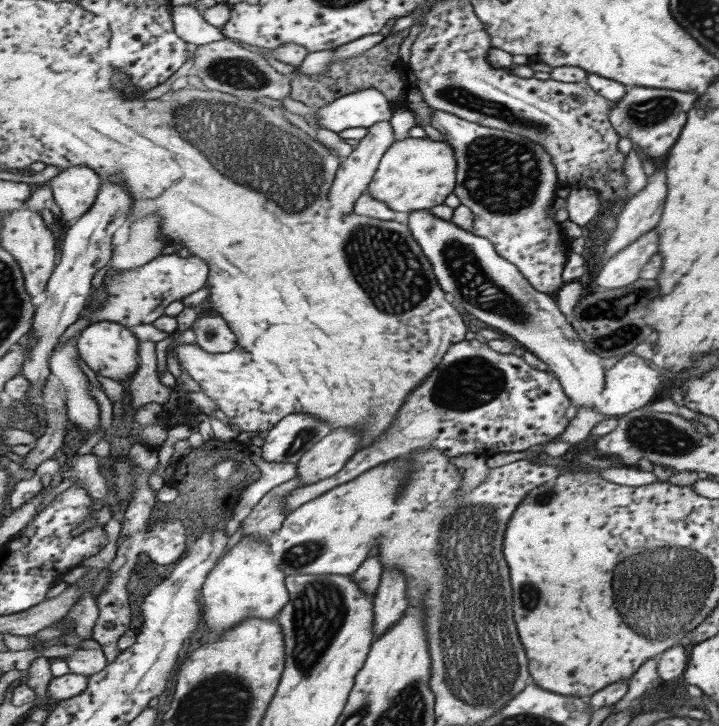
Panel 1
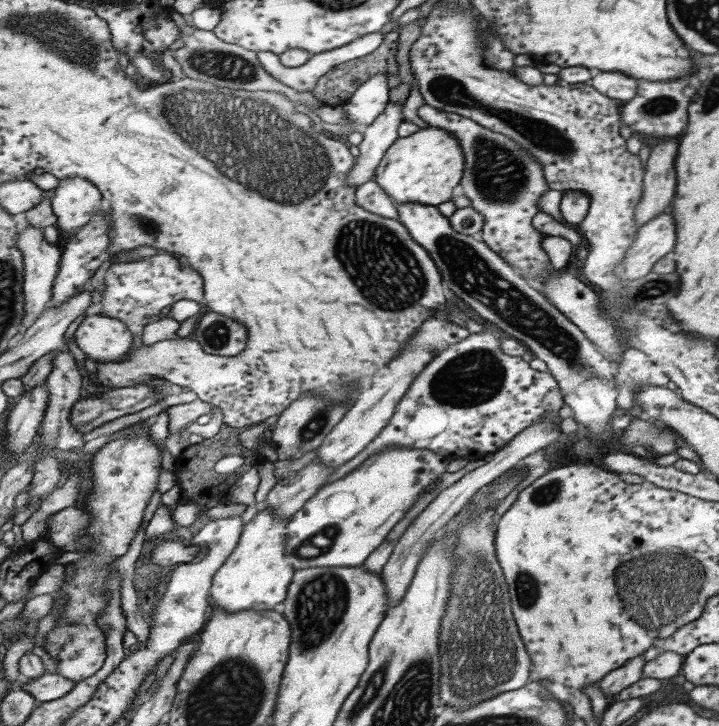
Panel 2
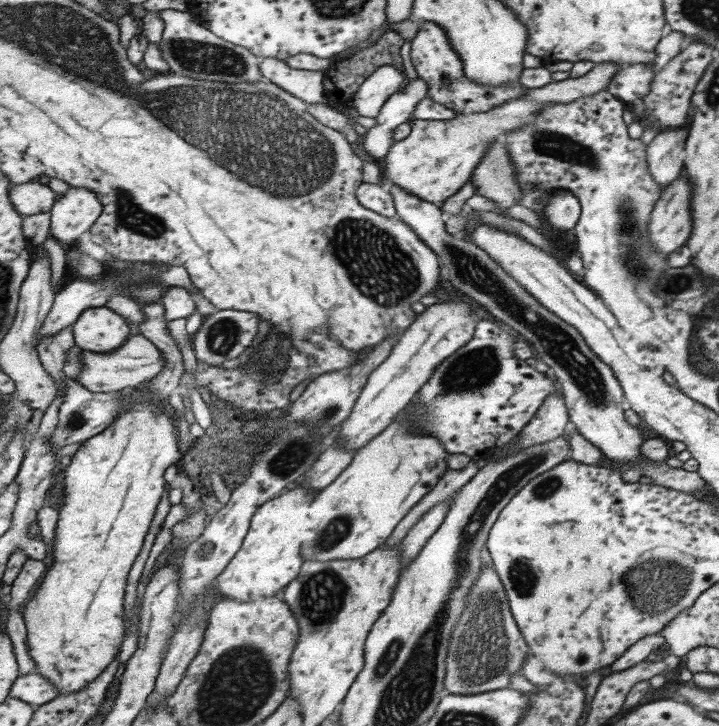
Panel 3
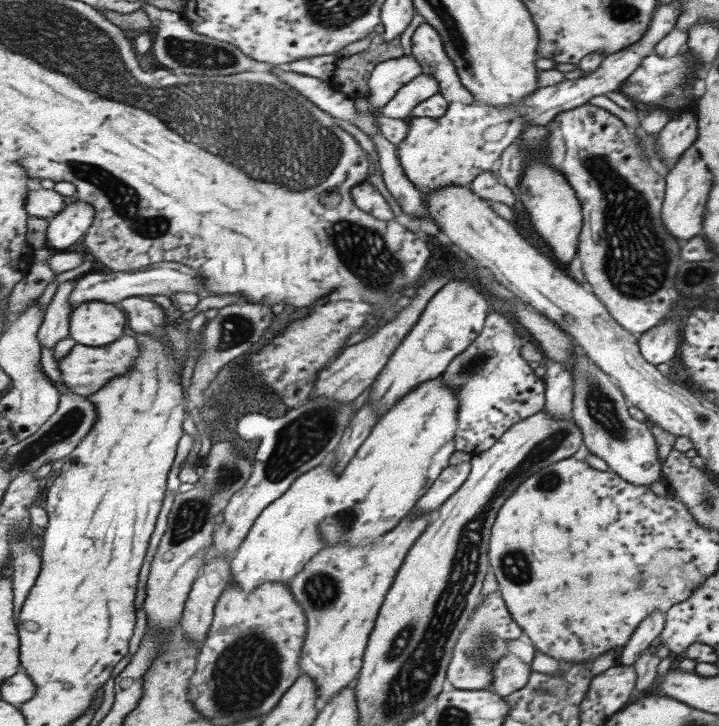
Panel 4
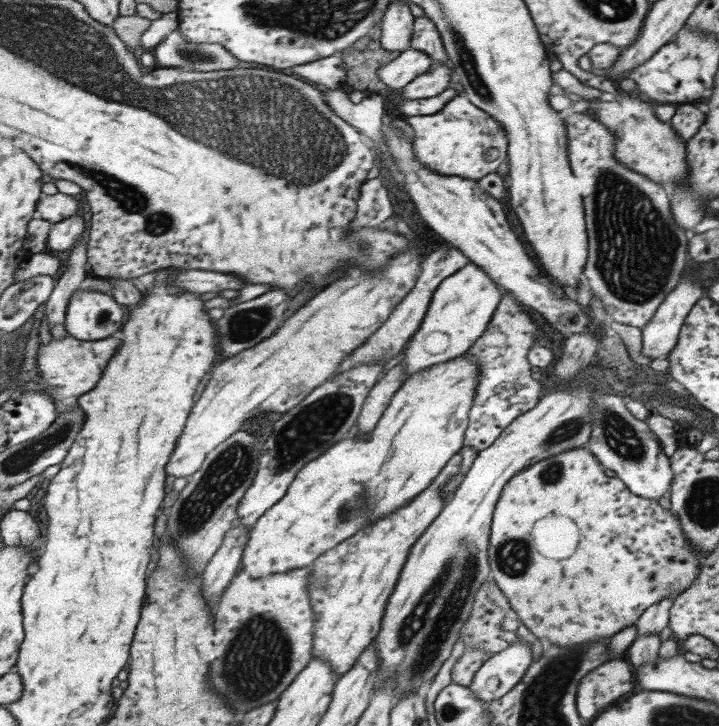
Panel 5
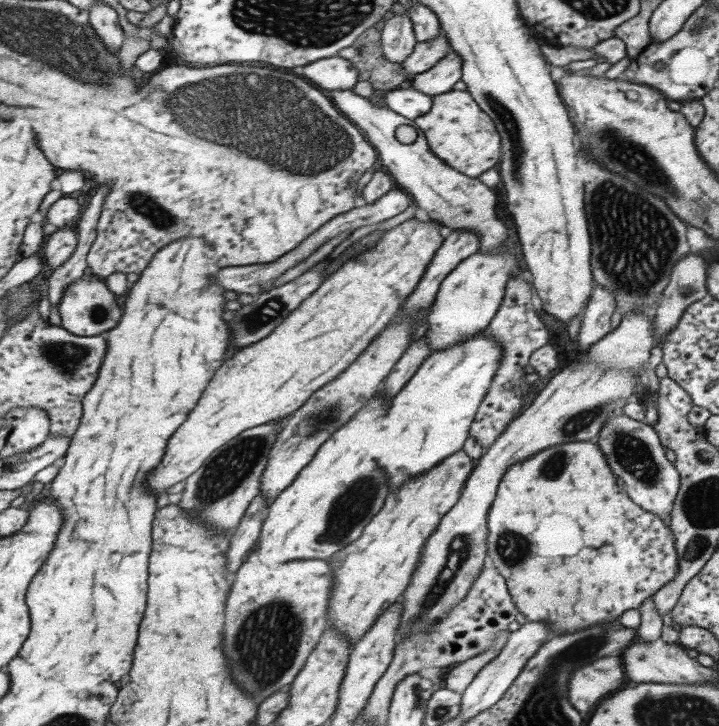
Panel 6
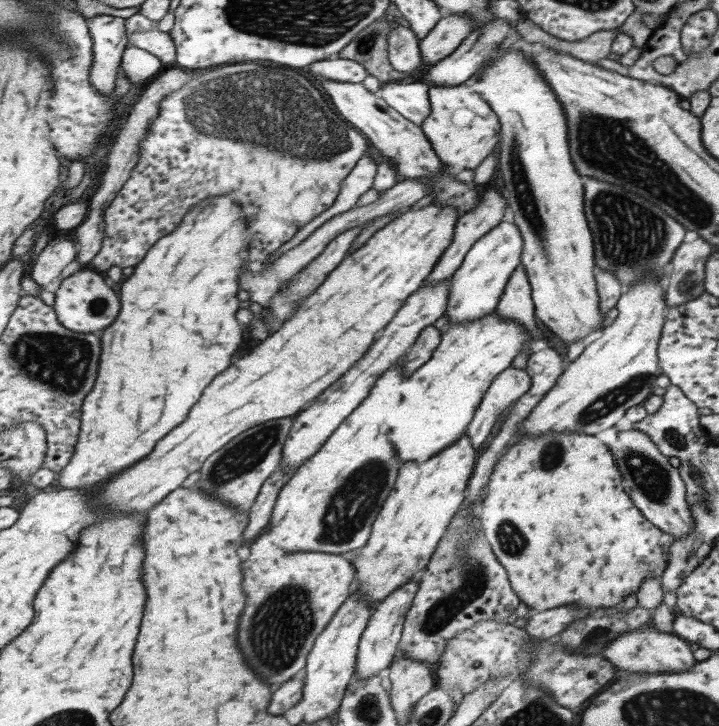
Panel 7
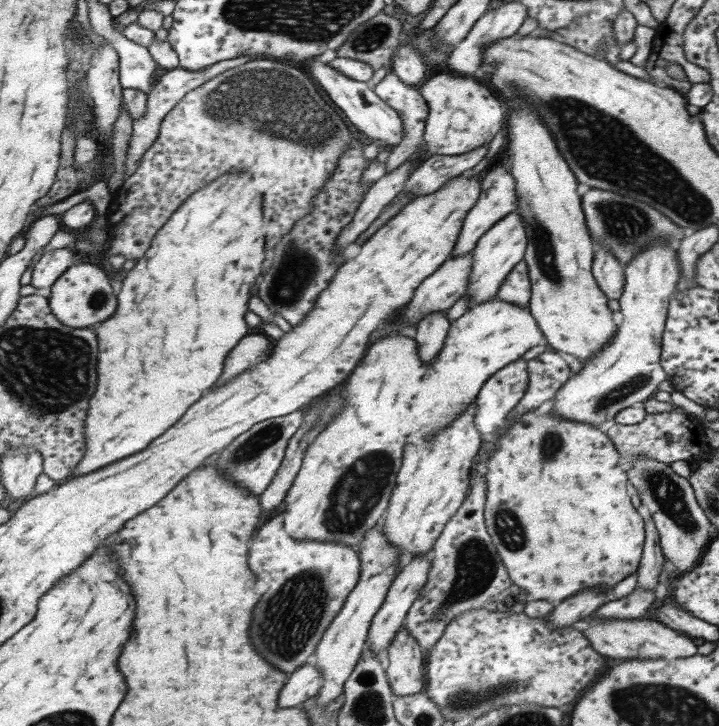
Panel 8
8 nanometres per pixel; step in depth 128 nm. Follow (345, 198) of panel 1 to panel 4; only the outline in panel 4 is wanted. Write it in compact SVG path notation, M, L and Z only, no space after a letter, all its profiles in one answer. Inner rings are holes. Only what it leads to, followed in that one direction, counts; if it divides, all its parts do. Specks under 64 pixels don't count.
M421 73L399 89L394 99L381 110L382 116L403 121L403 118L412 115L417 105L437 93L439 93L439 80L433 78L431 74Z

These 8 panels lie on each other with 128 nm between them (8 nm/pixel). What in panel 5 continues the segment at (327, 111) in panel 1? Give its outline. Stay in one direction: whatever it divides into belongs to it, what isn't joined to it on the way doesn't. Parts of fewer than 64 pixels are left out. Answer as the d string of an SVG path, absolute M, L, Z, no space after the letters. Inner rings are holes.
M411 47L403 51L401 56L379 69L381 82L387 84L384 95L404 89L412 80L429 71L434 62L423 50Z

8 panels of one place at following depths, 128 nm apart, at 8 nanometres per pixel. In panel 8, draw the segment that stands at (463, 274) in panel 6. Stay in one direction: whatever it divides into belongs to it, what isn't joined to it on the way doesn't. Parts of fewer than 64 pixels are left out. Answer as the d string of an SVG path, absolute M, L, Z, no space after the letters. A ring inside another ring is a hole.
M518 211L503 217L494 227L491 227L482 240L478 241L473 251L475 264L471 269L471 286L467 289L467 298L471 298L471 307L498 298L498 292L511 271L526 258L529 236L526 232L526 221Z

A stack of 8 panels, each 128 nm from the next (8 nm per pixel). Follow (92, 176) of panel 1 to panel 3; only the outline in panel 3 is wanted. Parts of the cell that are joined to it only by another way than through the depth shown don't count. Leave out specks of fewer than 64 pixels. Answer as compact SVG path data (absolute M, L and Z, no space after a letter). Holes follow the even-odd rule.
M71 187L51 209L51 234L60 244L75 246L79 236L95 225L102 215L103 203L89 188Z

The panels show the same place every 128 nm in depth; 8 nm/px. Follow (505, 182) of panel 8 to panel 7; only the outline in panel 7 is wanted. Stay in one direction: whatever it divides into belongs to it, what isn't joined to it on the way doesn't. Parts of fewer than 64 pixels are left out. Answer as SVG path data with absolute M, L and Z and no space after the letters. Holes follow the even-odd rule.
M482 187L482 202L477 204L473 210L464 214L458 220L457 227L455 229L454 243L451 244L441 259L439 259L438 266L435 267L434 274L431 274L428 282L429 284L441 284L447 279L451 279L459 268L463 266L463 261L465 261L467 253L469 253L474 245L478 243L479 240L488 234L490 230L501 224L503 216L505 216L505 210L507 206L510 205L507 202L507 198L503 198L501 192L499 192L494 187Z

